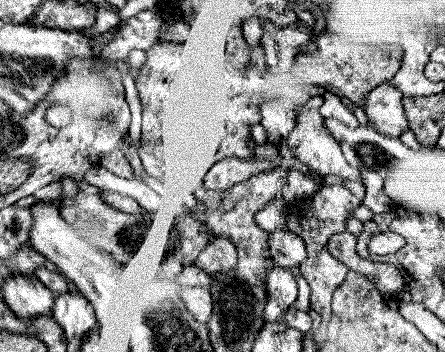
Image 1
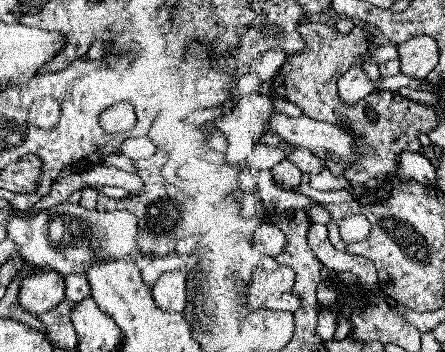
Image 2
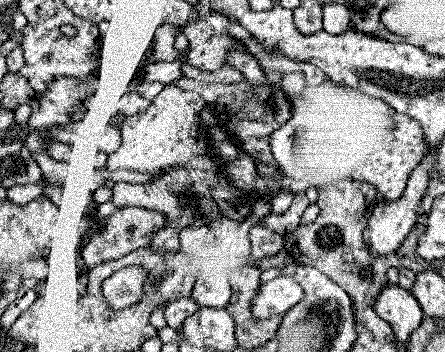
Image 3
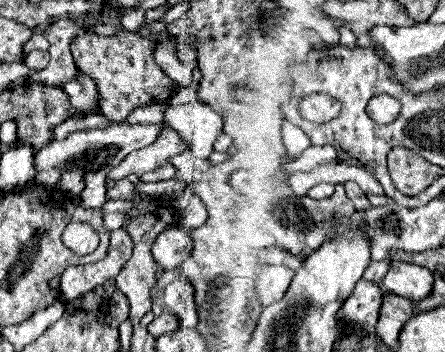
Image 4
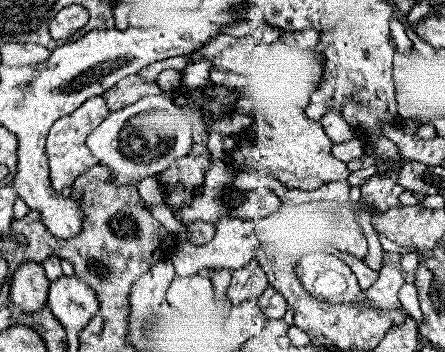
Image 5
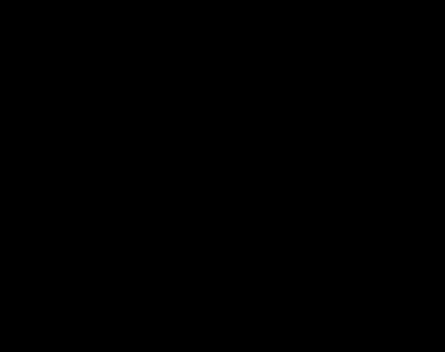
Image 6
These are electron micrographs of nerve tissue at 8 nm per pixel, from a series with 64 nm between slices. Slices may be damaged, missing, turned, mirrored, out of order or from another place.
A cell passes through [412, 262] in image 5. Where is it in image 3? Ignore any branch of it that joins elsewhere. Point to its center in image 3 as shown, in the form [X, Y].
[38, 269]

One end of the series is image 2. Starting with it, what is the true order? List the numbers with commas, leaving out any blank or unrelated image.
2, 4, 1, 3, 5

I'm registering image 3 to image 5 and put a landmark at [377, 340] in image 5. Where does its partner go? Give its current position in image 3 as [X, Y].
[80, 349]

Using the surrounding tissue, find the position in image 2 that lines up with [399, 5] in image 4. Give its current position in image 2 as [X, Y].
[58, 6]

